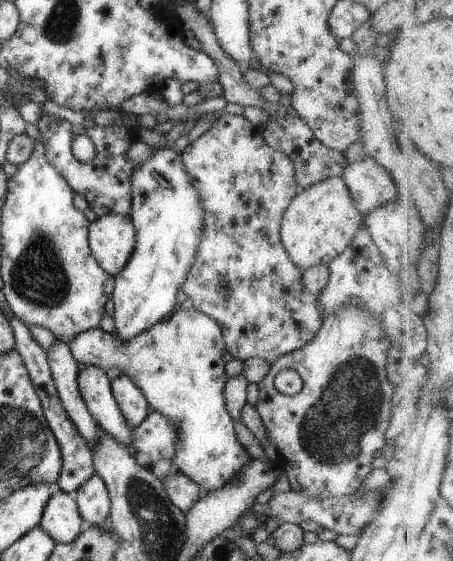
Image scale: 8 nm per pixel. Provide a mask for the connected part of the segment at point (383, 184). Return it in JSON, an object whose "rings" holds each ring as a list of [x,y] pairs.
{"rings":[[[371,157],[352,162],[342,172],[342,178],[351,193],[358,212],[363,217],[376,206],[399,200],[394,180],[389,171]]]}

